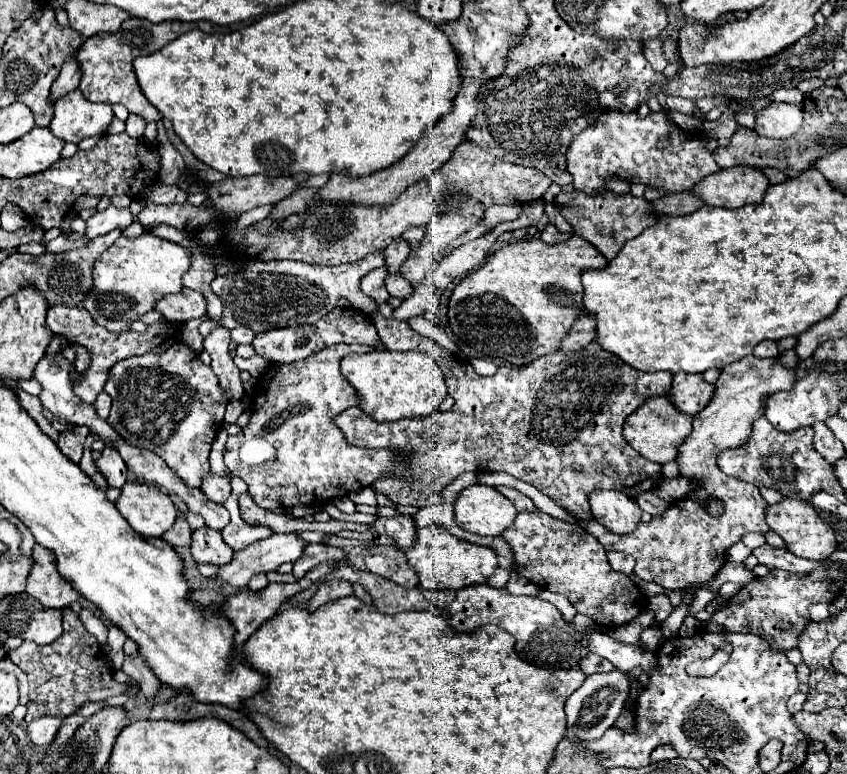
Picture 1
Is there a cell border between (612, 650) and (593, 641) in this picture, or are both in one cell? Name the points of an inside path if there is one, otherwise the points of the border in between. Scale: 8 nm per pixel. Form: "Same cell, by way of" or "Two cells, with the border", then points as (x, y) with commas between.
Same cell, by way of (603, 645)

